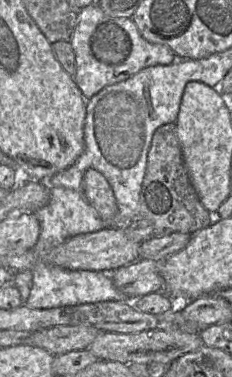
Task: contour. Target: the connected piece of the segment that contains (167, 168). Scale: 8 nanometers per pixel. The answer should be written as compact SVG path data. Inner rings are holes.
M176 122L160 126L153 134L140 192L138 216L143 216L152 222L154 236L174 232L193 234L214 221L214 215L201 204L189 180L177 139Z

